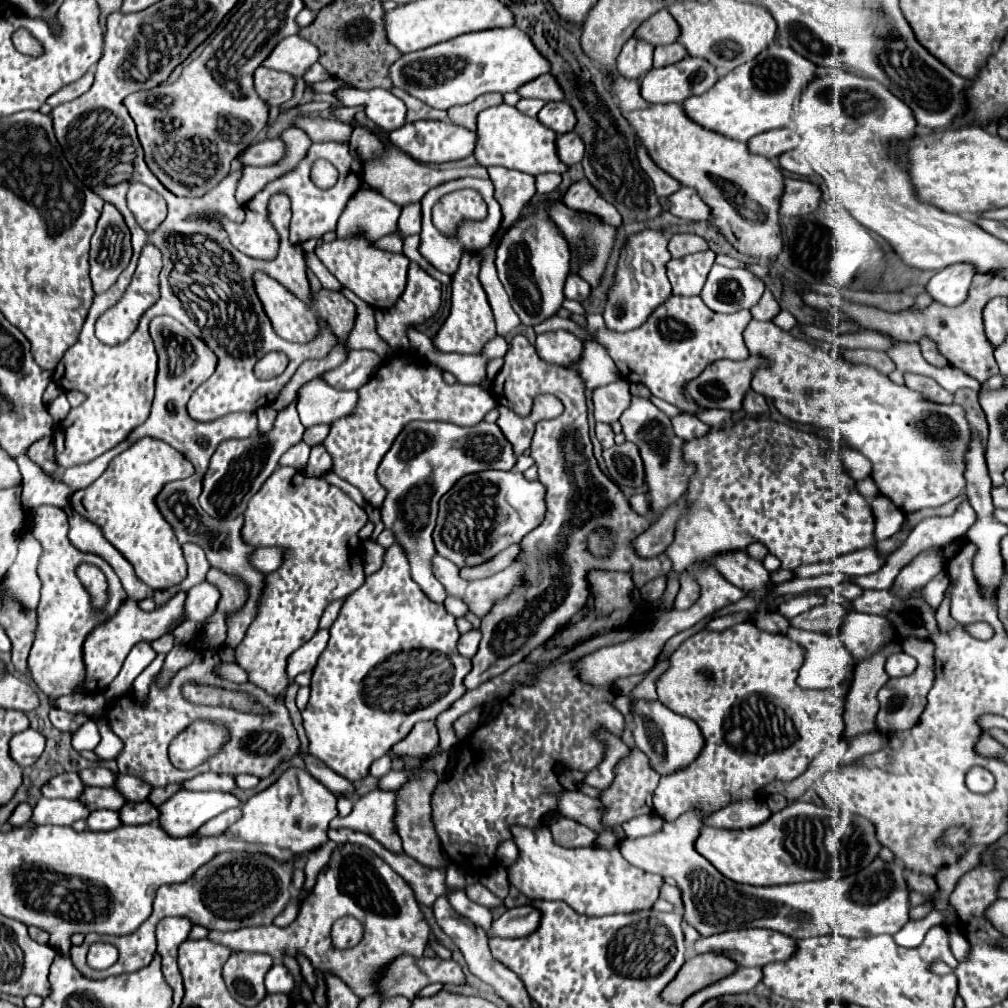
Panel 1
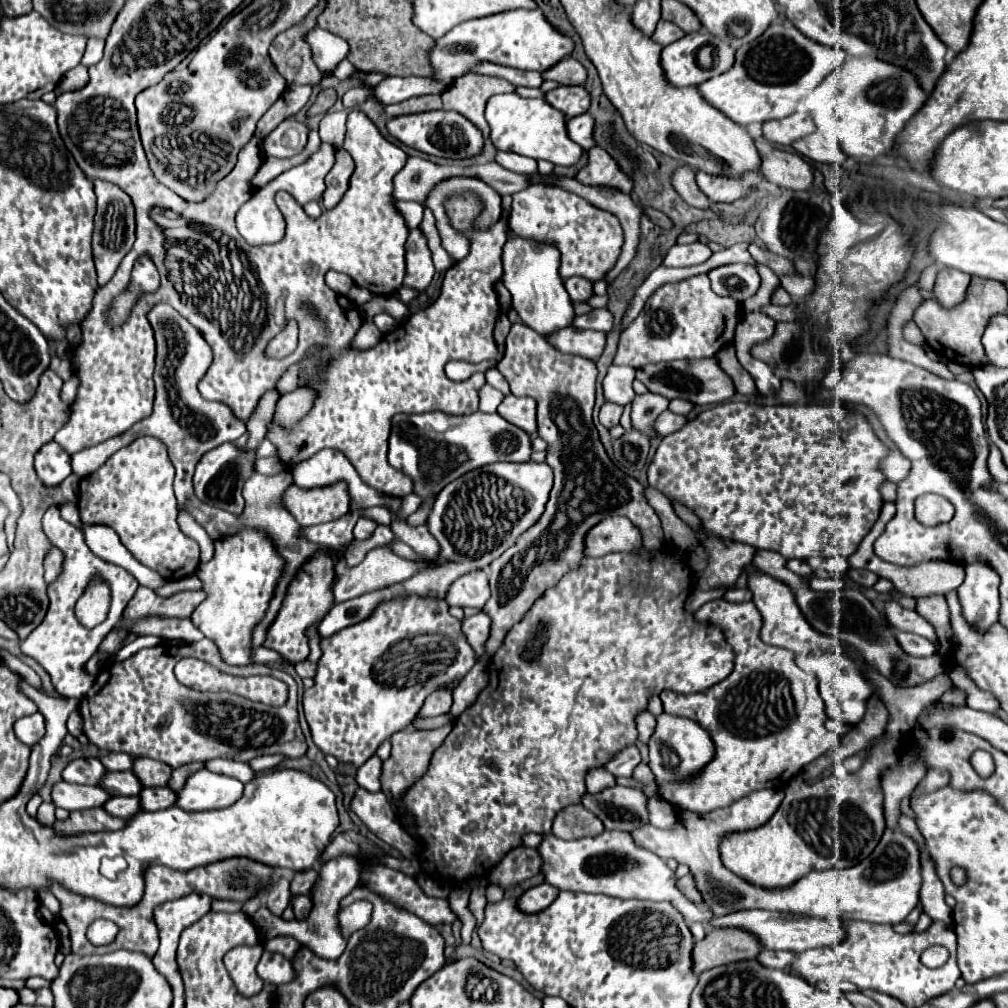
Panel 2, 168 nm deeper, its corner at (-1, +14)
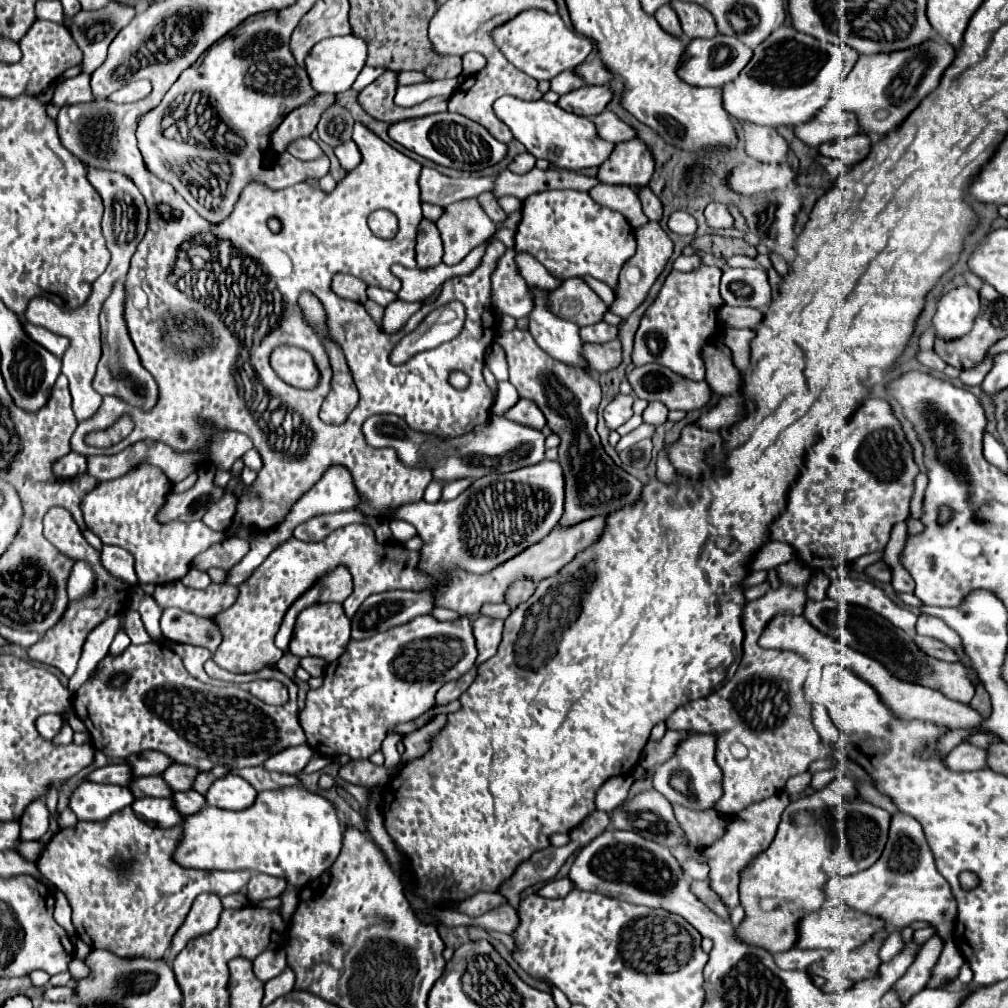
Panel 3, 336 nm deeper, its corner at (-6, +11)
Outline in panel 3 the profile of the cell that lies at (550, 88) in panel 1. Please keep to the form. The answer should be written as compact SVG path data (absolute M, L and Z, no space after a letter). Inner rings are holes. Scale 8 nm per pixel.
M600 59L584 61L574 71L576 71L576 75L580 75L584 79L586 85L608 85L608 81L612 79L612 73L604 67L604 63Z

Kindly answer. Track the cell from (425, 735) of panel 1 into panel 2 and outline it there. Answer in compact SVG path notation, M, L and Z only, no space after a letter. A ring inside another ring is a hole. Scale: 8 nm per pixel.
M441 688L435 690L435 694L427 696L427 702L423 704L423 710L419 712L421 716L439 716L447 714L451 708L451 688Z

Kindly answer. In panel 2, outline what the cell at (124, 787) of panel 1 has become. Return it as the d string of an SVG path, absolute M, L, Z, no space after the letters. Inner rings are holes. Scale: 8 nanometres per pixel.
M137 758L133 764L133 772L143 782L143 786L167 786L173 768L153 758Z

